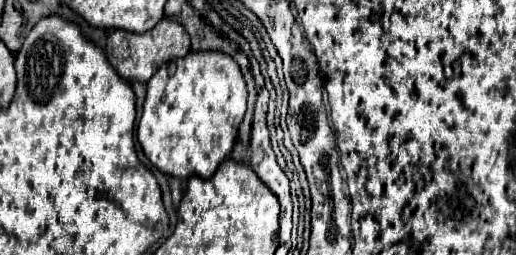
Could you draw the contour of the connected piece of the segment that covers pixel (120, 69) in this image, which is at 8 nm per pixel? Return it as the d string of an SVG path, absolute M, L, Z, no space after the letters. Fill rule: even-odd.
M164 16L160 20L160 24L156 24L152 30L144 32L144 34L136 34L136 32L128 32L128 30L110 30L108 34L108 44L106 44L106 54L108 54L108 62L112 64L112 68L126 80L138 80L142 84L146 84L154 72L168 60L186 56L190 52L190 36L184 30L184 26L180 26L180 22Z

